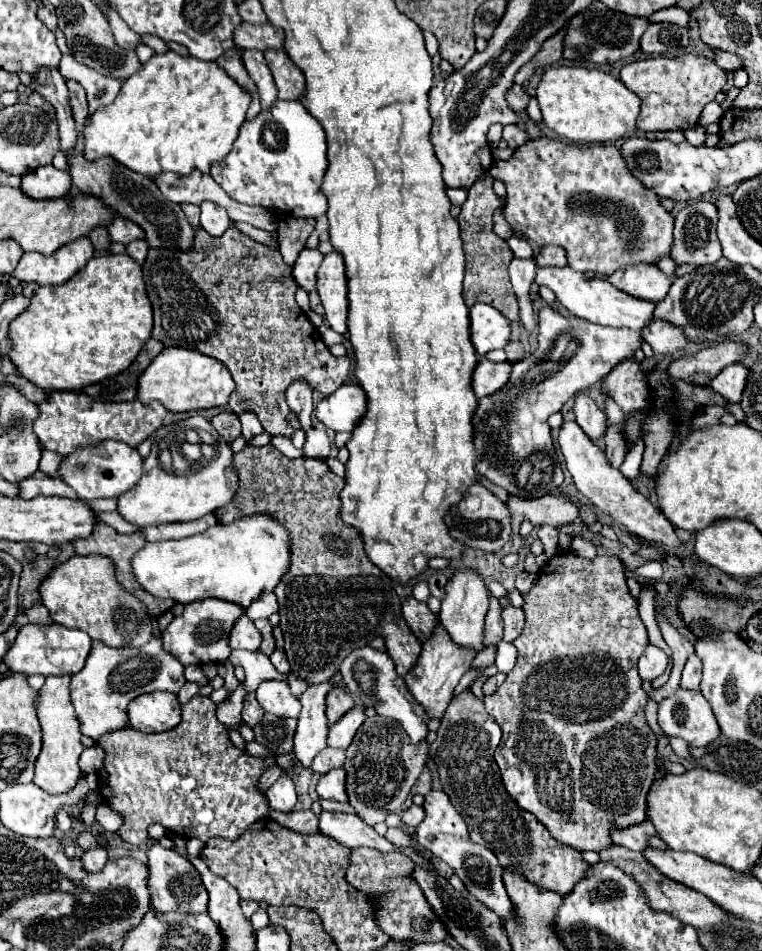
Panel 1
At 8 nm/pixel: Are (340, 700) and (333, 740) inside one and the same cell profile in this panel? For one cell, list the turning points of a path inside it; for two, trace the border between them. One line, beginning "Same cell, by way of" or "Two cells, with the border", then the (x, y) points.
Two cells, with the border (329, 725), (334, 725), (344, 714), (347, 714), (348, 710), (351, 710), (357, 701)

